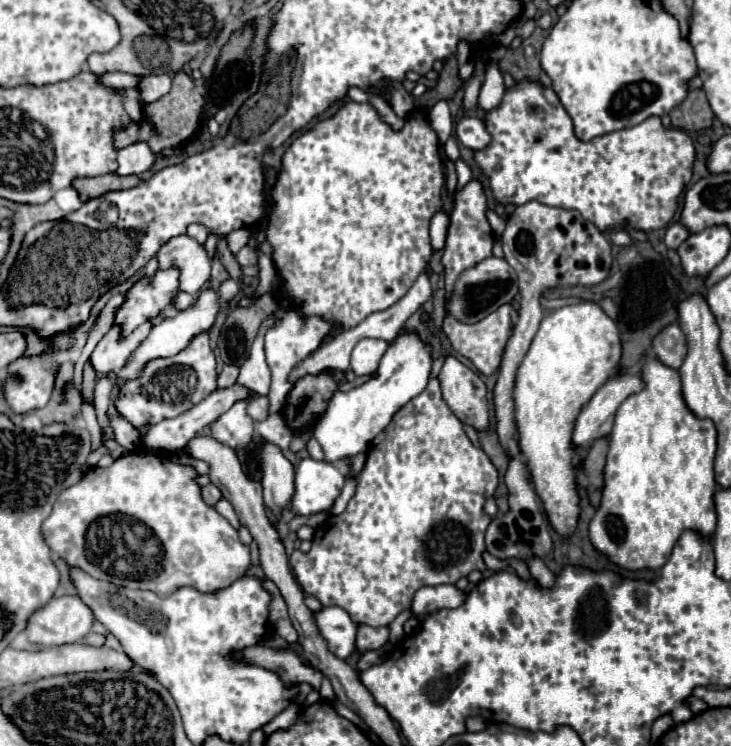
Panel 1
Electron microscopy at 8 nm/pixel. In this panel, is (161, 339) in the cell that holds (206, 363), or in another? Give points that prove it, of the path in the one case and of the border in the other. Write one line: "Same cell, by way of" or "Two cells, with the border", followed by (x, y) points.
Two cells, with the border (141, 373), (148, 362), (156, 358), (172, 357), (179, 354), (180, 350), (183, 350), (191, 342), (191, 339), (196, 337), (196, 334), (211, 330)

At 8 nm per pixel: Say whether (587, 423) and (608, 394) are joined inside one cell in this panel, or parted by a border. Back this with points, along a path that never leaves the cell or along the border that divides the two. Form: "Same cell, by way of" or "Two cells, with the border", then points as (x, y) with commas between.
Same cell, by way of (608, 402)

